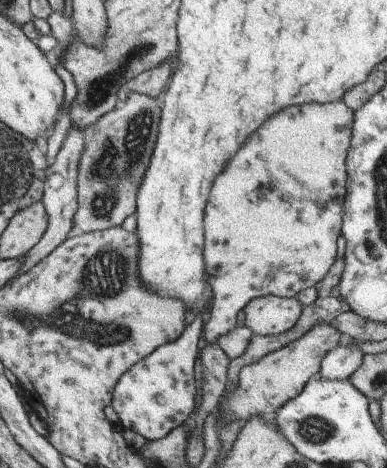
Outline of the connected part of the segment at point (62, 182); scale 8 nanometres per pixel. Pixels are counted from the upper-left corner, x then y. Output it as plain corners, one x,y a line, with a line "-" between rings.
71,124
65,136
65,140
55,157
55,162
47,168
46,177
44,180
44,193
42,202
48,216
48,225
45,234
41,240
33,246
31,250
25,255
23,266
18,274
27,272
29,268
41,262
52,250
55,250
65,239
67,234
73,228
73,217
79,208
78,192
77,192
77,177
79,176
77,169
81,154
83,154
83,146
85,146
85,130
79,130
77,126

